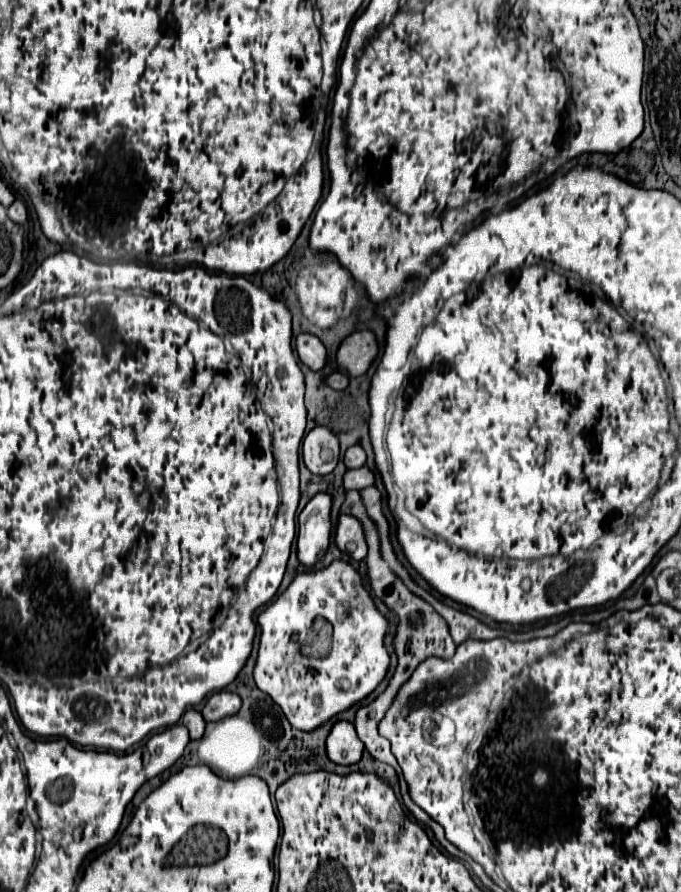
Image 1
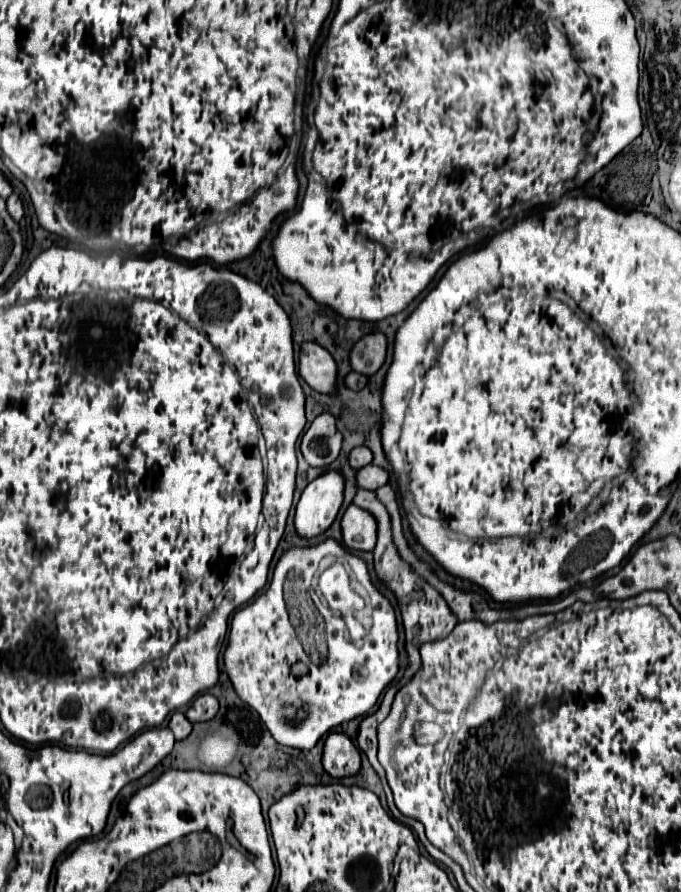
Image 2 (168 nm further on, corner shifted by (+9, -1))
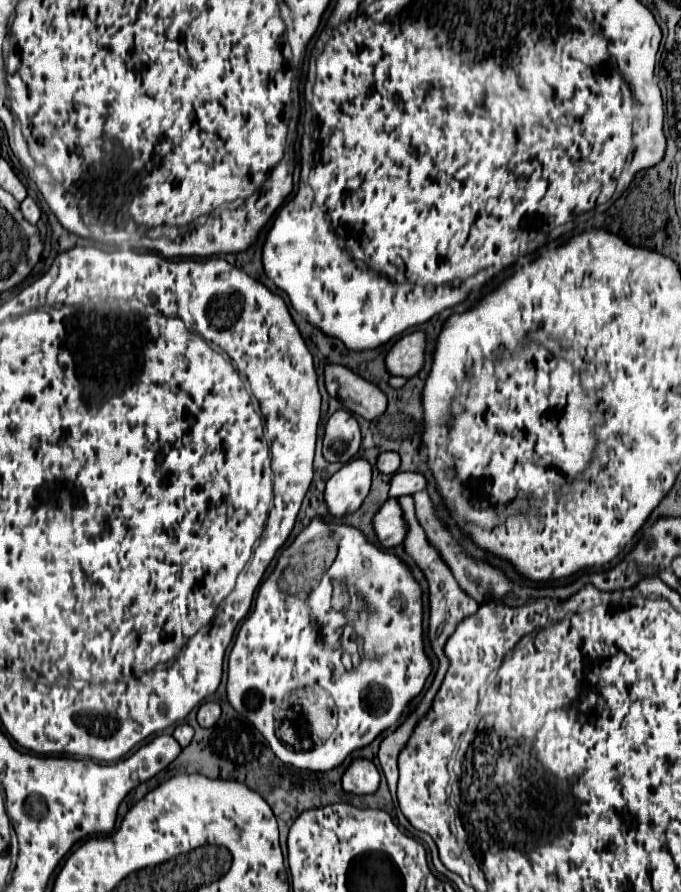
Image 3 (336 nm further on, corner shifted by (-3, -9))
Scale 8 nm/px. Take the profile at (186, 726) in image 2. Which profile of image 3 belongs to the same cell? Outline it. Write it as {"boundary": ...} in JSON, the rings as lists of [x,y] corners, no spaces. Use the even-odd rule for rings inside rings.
{"boundary":[[[180,724],[180,726],[176,726],[176,730],[174,730],[174,738],[178,740],[178,744],[180,744],[182,748],[190,744],[192,736],[194,736],[194,730],[192,730],[192,726],[188,726],[188,724]]]}

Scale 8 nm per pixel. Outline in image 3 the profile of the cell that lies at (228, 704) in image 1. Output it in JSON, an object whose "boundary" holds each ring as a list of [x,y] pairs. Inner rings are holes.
{"boundary":[[[206,702],[198,710],[198,724],[202,728],[210,728],[210,726],[216,724],[216,720],[220,718],[220,714],[222,714],[222,710],[220,710],[220,706],[216,702]]]}

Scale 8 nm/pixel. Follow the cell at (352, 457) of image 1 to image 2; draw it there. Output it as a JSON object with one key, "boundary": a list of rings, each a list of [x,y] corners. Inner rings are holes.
{"boundary":[[[358,446],[350,452],[350,466],[352,468],[364,468],[372,462],[372,450],[366,446]]]}

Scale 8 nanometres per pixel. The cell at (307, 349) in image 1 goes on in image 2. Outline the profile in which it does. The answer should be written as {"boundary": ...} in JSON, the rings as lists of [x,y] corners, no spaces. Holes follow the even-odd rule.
{"boundary":[[[304,342],[300,350],[300,376],[322,394],[336,394],[338,366],[328,350],[314,342]]]}

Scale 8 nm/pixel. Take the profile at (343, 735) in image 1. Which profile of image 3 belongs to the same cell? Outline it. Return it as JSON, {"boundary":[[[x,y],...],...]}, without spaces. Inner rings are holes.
{"boundary":[[[354,758],[342,776],[342,788],[352,794],[372,794],[380,784],[376,766],[366,758]]]}

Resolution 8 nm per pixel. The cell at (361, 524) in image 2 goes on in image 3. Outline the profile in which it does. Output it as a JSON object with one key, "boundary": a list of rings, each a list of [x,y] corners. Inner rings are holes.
{"boundary":[[[388,498],[382,504],[382,508],[372,518],[372,528],[382,548],[394,548],[402,544],[406,536],[406,524],[402,520],[402,512],[396,498]]]}

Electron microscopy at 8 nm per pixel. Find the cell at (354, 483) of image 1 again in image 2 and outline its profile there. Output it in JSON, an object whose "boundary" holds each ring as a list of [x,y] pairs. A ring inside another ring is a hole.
{"boundary":[[[368,464],[366,468],[358,470],[356,480],[358,480],[358,486],[360,486],[360,488],[376,490],[376,488],[386,486],[386,484],[390,482],[390,474],[388,474],[388,470],[384,470],[384,468],[378,468],[378,466]]]}

